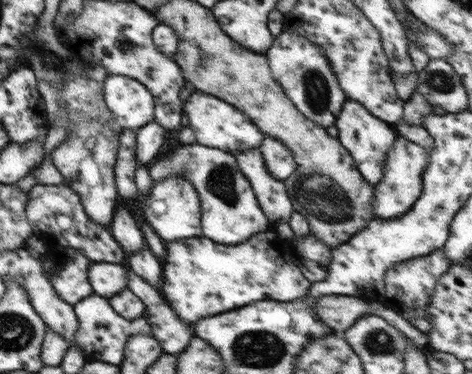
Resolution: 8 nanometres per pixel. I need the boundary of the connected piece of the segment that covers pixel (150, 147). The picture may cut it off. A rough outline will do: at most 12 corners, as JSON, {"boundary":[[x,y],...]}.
{"boundary":[[153,120],[135,131],[138,166],[161,154],[167,130]]}

